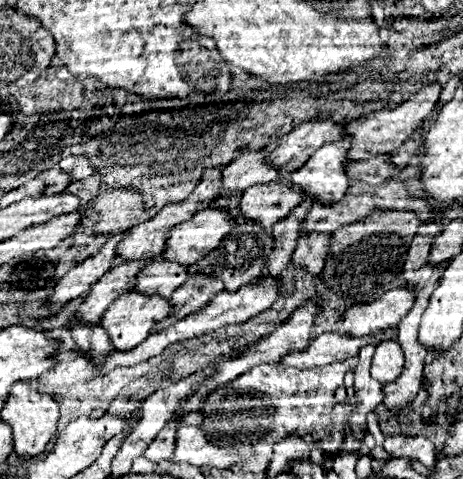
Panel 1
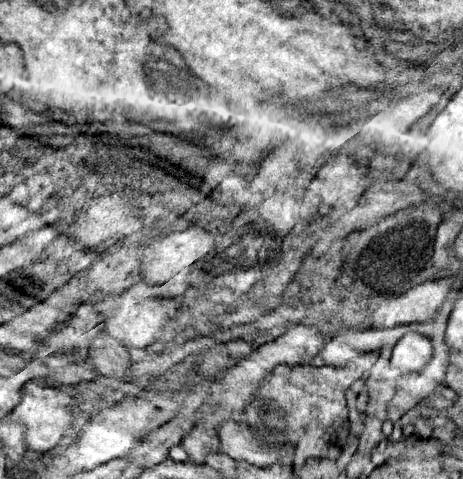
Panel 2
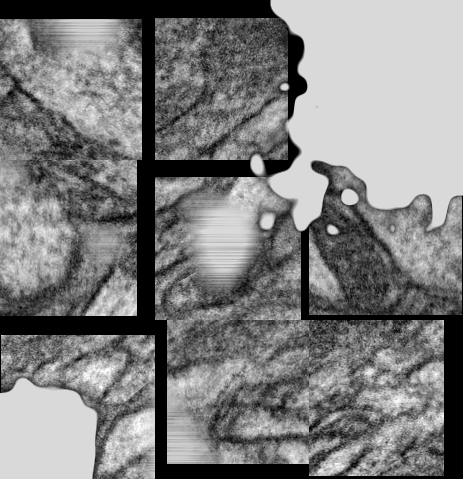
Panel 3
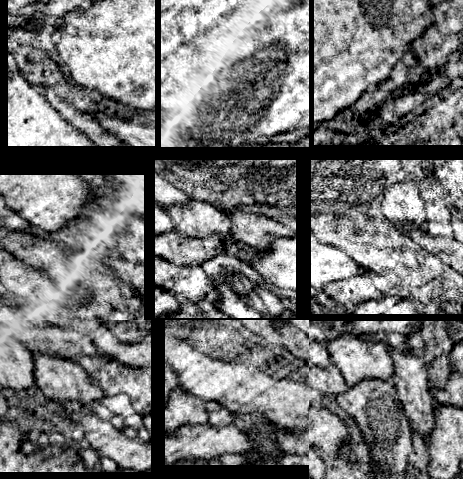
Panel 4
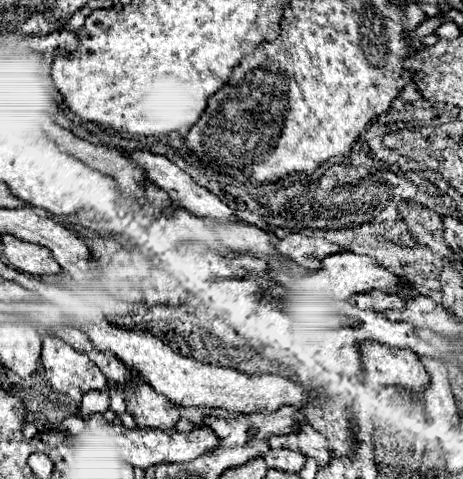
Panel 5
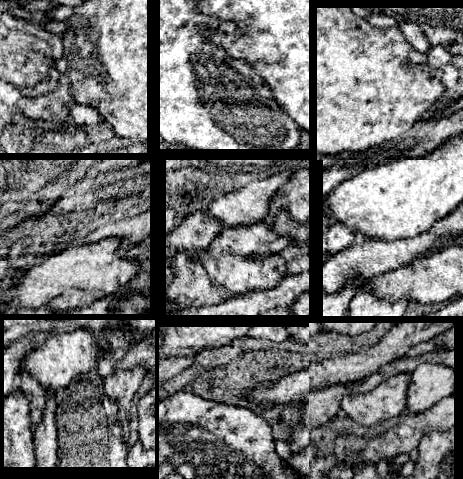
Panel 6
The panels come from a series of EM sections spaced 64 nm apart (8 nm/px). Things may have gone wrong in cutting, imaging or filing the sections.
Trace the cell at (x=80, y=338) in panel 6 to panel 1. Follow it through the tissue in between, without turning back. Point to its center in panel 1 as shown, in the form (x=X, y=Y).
(x=132, y=317)

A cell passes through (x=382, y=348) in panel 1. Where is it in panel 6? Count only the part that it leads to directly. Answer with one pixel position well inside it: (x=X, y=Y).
(x=389, y=400)

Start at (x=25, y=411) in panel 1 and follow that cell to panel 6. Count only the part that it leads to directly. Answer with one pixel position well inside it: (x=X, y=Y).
(x=10, y=450)

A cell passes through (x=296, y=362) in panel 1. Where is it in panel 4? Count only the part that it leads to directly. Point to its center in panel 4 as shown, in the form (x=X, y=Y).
(x=63, y=343)

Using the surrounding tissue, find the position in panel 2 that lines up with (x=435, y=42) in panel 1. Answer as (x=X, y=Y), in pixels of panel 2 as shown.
(x=420, y=58)

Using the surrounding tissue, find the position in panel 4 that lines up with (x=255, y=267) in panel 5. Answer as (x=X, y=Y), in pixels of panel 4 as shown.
(x=226, y=256)

